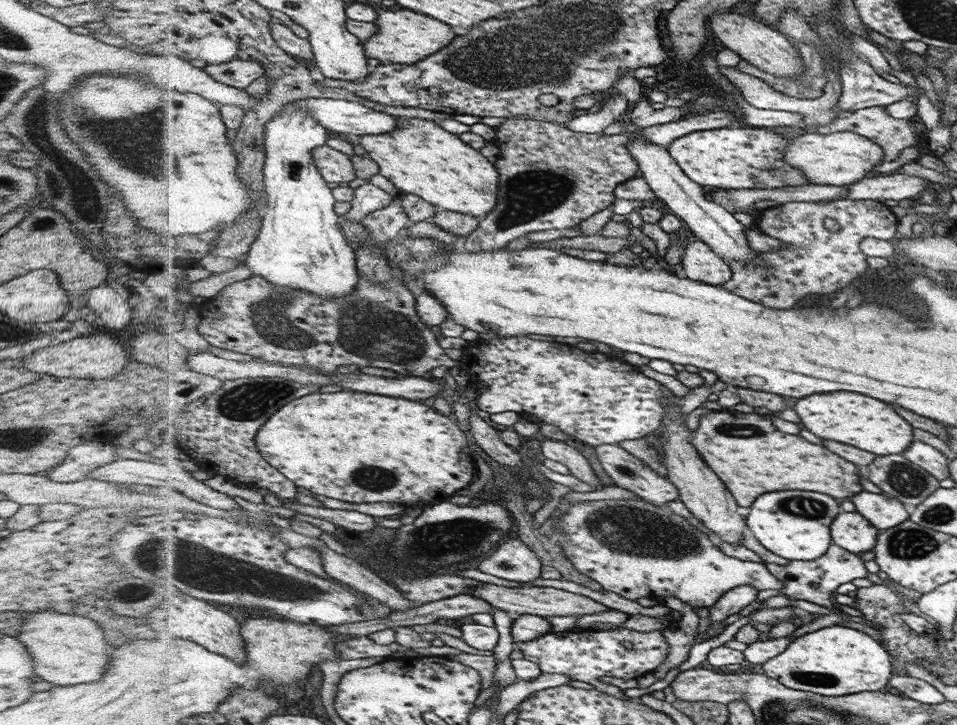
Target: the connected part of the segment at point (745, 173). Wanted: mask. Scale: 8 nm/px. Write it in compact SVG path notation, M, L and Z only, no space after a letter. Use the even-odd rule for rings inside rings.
M722 128L702 130L673 141L667 149L681 166L684 174L700 183L703 188L785 188L804 186L808 177L785 161L788 138L770 131L769 128Z

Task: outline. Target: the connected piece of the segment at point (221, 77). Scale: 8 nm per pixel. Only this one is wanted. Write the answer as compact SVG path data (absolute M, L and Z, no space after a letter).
M248 60L209 64L205 69L220 82L243 89L267 74L261 62Z

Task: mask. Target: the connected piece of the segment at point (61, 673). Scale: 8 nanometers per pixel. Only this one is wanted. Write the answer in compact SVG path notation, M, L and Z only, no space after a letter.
M53 610L29 613L22 623L18 638L28 649L34 661L35 674L56 686L72 686L96 682L108 668L108 648L105 631L91 618L64 614Z

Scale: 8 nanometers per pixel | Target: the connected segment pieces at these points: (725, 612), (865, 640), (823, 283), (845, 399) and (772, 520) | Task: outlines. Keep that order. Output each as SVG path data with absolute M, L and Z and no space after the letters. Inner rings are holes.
M742 585L732 589L709 609L710 625L722 622L732 615L738 615L748 604L756 600L759 590L752 585Z
M839 625L795 638L778 656L763 665L764 674L794 690L828 696L880 691L894 676L891 653L868 634Z
M842 198L834 201L819 202L791 202L782 204L778 208L760 211L756 217L756 226L762 233L783 242L783 248L772 252L759 252L753 258L753 262L741 260L728 260L731 270L734 272L731 280L722 286L735 292L742 298L751 299L752 302L764 302L764 306L772 306L778 310L788 310L794 304L806 296L823 295L834 292L840 288L848 287L852 282L860 279L870 271L866 263L866 253L861 248L861 242L866 237L894 238L899 218L892 213L884 202L868 200L852 200ZM832 218L840 225L837 232L828 231L824 227L824 220Z
M832 392L832 394L816 394L812 398L802 398L794 404L802 424L816 436L836 442L848 442L850 446L860 446L872 454L886 456L904 452L912 436L912 426L898 416L886 402L876 398L856 394L856 392Z
M784 490L768 492L756 500L745 516L748 533L770 552L788 560L809 561L822 556L830 546L830 524L834 522L840 506L834 498L816 492Z

